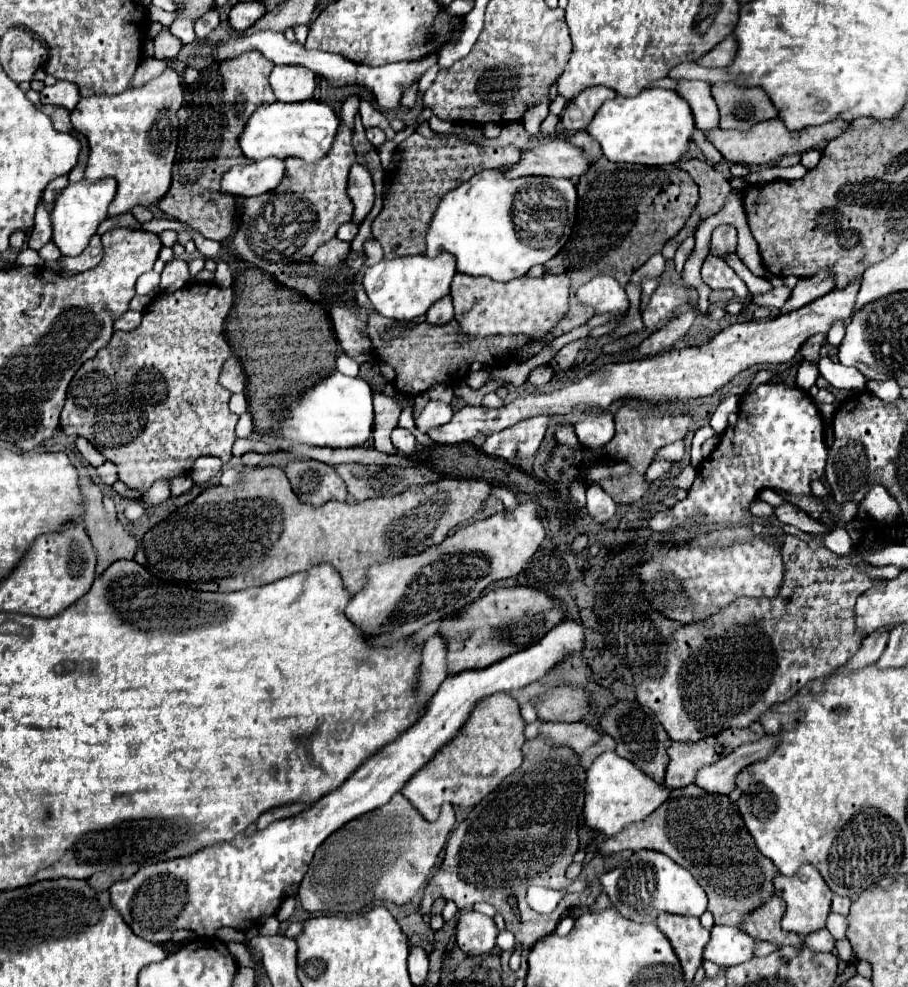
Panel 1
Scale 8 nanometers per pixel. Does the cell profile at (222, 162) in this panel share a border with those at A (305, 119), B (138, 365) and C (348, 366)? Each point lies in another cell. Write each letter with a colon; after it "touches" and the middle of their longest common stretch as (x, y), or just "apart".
A: touches (243, 126)
B: apart
C: apart

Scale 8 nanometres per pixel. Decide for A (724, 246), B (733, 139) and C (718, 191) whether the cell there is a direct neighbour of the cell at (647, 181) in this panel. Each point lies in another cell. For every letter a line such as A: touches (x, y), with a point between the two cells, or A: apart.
A: apart
B: apart
C: touches (692, 180)

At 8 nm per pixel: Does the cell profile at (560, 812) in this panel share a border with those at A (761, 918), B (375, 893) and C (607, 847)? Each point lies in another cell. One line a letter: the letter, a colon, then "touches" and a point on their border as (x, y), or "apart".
A: apart
B: touches (447, 838)
C: apart

